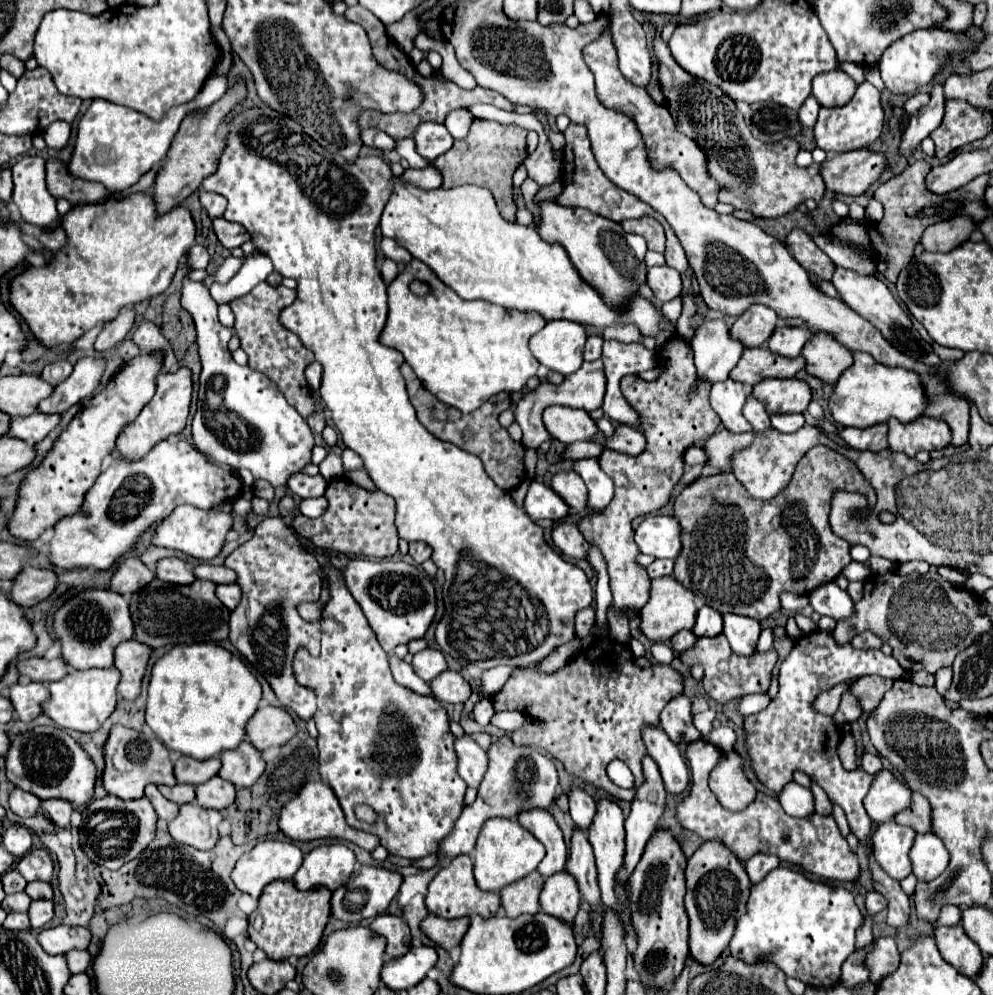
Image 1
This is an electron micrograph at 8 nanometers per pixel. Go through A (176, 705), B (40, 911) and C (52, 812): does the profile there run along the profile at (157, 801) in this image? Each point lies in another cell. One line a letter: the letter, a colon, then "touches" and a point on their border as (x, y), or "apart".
A: apart
B: apart
C: apart

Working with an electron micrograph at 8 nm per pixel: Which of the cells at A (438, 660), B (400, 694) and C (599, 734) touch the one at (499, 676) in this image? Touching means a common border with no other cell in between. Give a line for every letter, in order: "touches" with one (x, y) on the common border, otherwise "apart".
A: apart
B: apart
C: touches (509, 676)

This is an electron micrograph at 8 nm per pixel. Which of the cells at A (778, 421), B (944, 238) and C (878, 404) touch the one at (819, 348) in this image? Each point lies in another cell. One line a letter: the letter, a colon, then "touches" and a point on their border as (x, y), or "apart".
A: apart
B: apart
C: touches (844, 369)

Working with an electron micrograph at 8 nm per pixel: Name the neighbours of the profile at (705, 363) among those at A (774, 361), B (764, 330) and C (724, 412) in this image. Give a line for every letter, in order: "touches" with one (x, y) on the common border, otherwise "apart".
A: touches (736, 363)
B: touches (735, 338)
C: touches (719, 381)

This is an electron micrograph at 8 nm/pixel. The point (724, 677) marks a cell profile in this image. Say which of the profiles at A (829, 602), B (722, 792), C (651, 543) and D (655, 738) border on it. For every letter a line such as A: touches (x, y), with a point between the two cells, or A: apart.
A: apart
B: apart
C: apart
D: apart

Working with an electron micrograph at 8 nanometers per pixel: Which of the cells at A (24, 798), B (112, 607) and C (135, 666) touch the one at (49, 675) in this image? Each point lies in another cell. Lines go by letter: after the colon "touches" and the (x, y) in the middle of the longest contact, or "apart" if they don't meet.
A: apart
B: touches (65, 662)
C: apart

